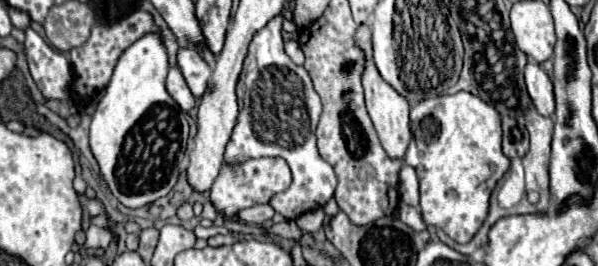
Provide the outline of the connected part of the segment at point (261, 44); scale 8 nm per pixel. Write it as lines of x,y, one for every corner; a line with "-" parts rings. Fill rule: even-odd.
275,16
275,20
255,34
255,40
249,44
249,54
237,84
239,120
231,136
231,144
227,144
225,160
241,162
259,156
281,156
287,160
293,172
293,182
285,192
275,194
269,204
283,218
297,218
309,210
323,208
333,198
337,176
331,164
327,164
317,150
315,128
321,114
321,100
313,90
307,70
293,64
285,54
281,22
283,16

